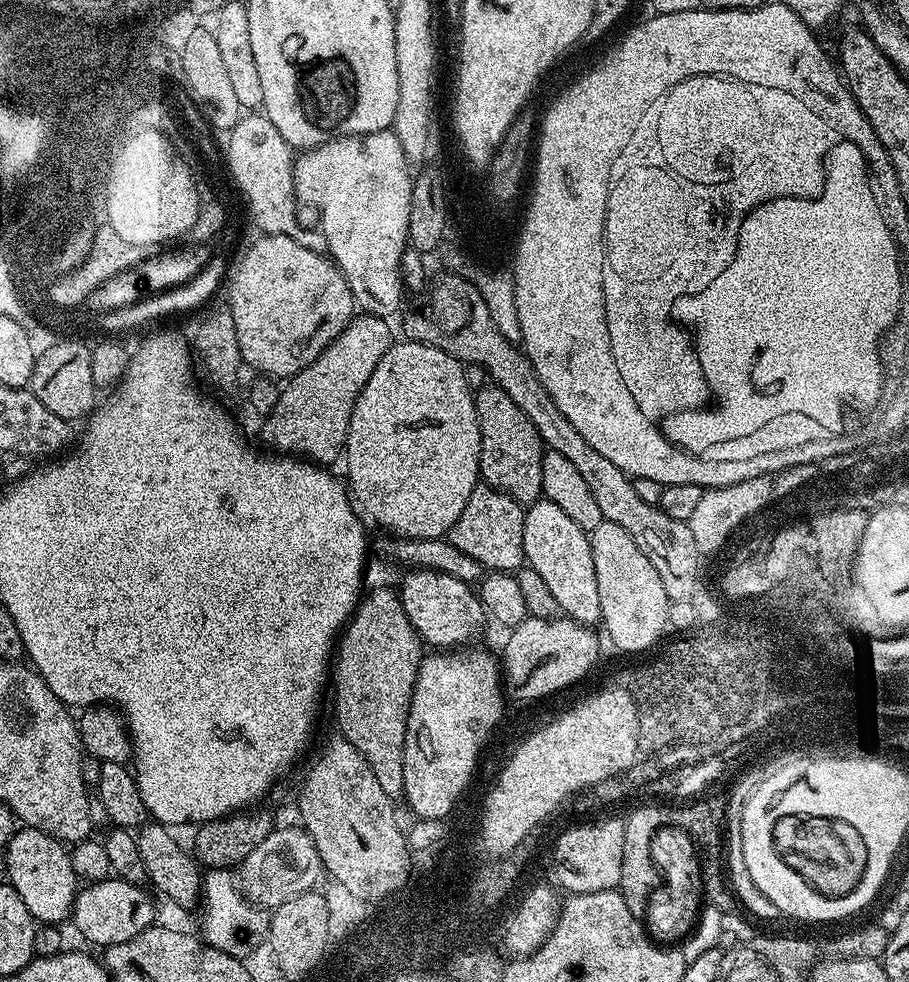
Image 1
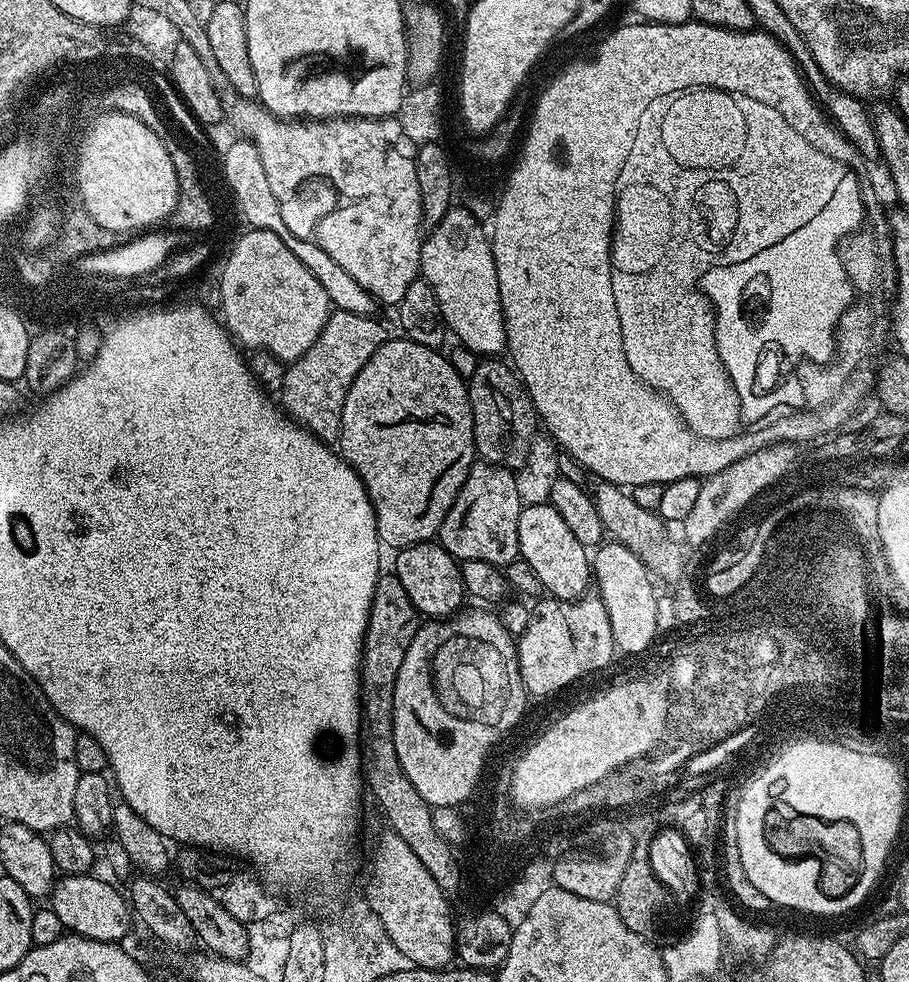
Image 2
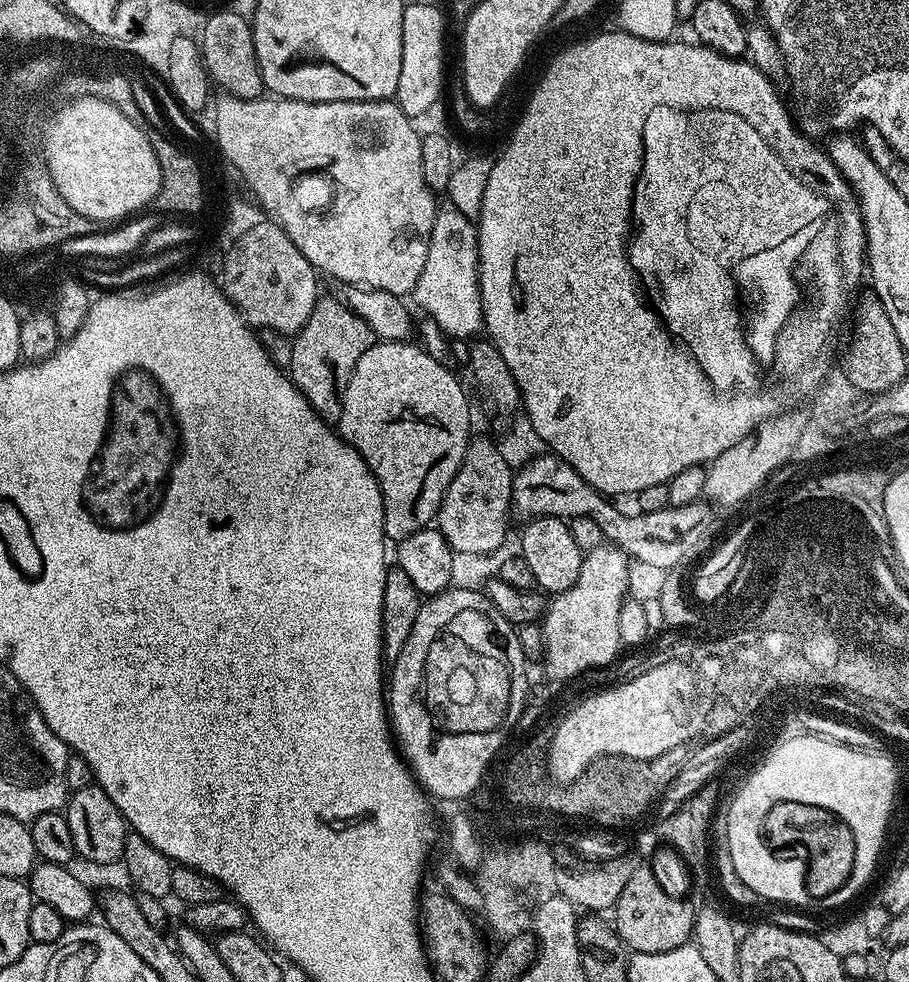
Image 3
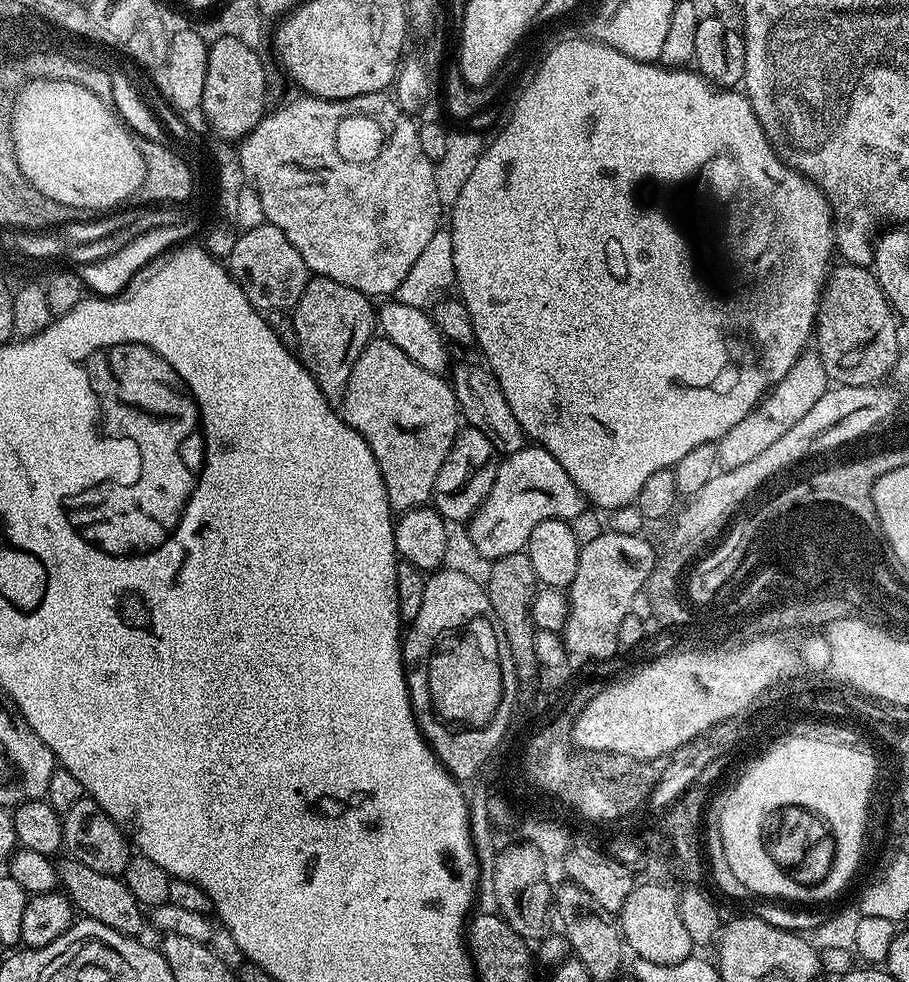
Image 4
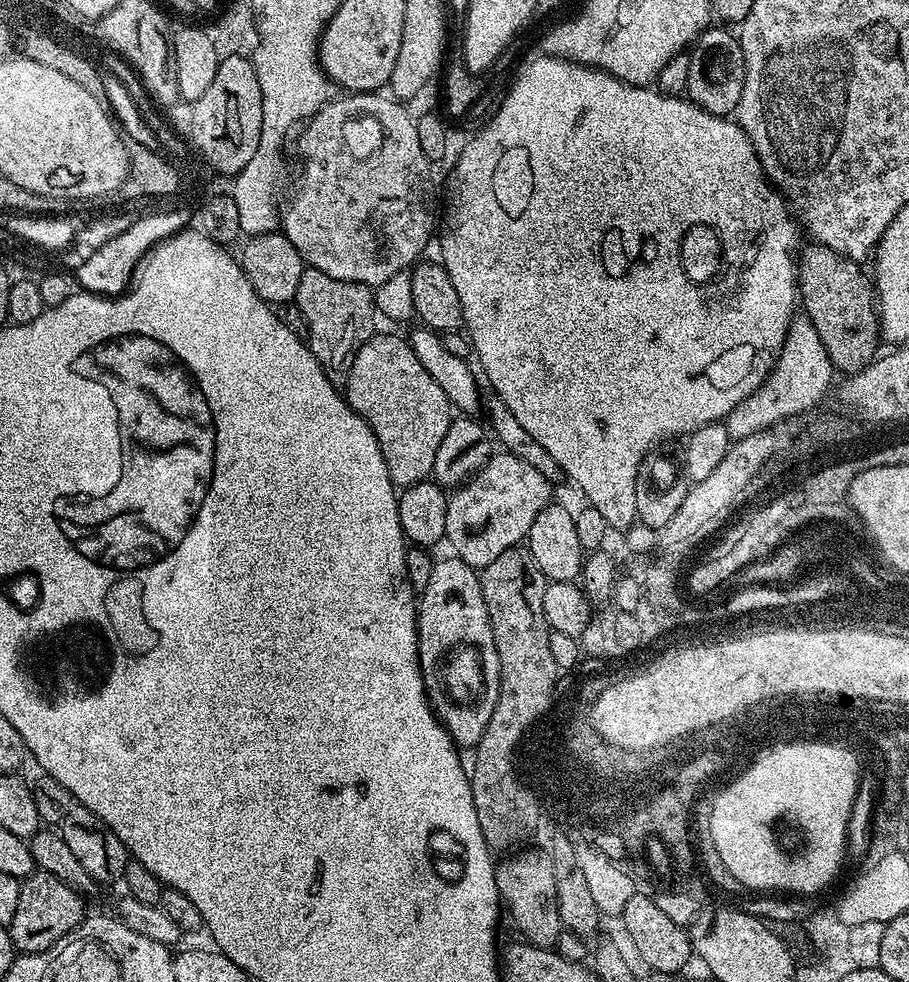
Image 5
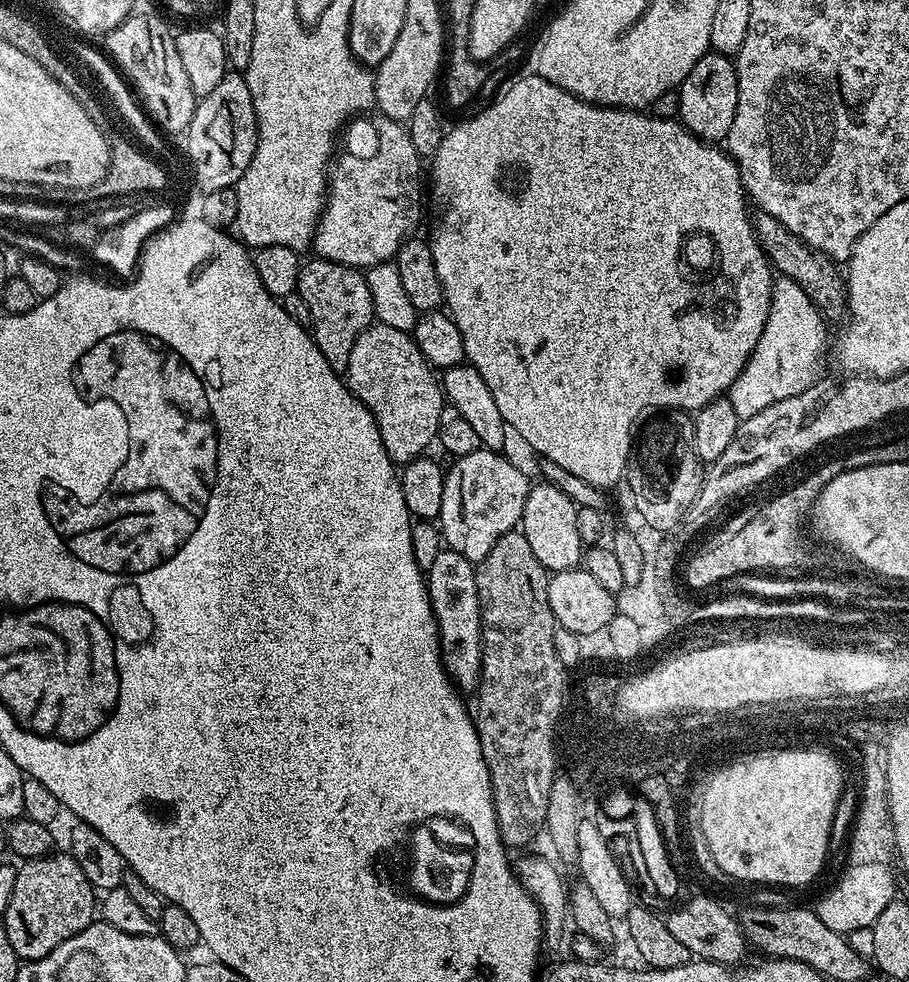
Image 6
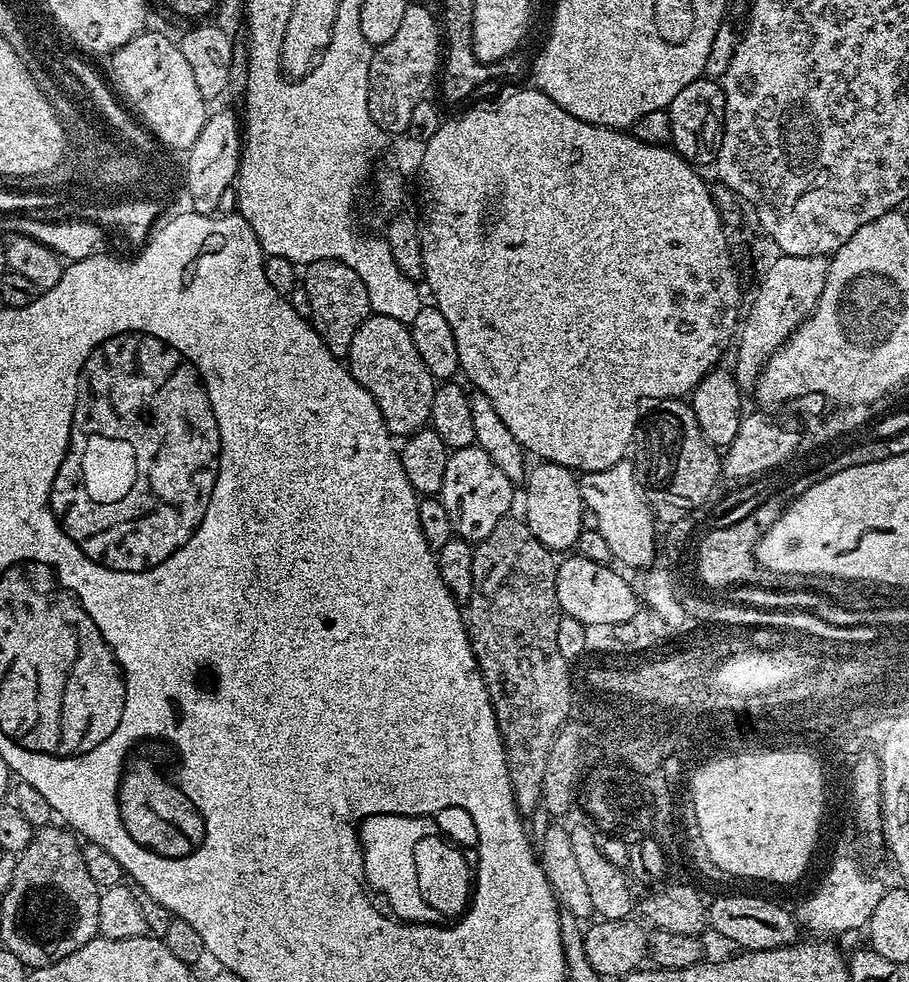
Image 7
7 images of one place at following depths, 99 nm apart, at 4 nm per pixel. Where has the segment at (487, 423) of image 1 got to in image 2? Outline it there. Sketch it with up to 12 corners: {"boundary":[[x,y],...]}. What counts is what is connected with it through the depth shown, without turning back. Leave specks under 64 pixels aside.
{"boundary":[[481,359],[466,380],[481,461],[519,470],[538,417],[520,377]]}

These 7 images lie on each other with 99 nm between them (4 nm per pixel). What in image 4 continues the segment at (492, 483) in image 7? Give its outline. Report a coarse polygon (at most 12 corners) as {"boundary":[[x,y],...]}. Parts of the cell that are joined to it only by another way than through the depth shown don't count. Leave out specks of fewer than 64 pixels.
{"boundary":[[539,446],[507,453],[467,521],[488,562],[525,551],[534,526],[585,511]]}

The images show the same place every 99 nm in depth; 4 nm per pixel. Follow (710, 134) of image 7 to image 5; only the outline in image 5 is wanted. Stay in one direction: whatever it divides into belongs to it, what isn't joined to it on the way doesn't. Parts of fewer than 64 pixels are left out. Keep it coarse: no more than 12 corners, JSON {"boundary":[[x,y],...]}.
{"boundary":[[709,26],[690,48],[687,99],[731,117],[746,62],[737,33]]}

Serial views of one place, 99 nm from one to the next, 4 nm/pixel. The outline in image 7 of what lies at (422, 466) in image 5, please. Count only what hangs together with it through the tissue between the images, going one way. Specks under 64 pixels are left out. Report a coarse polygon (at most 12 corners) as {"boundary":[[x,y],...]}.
{"boundary":[[370,314],[346,363],[393,437],[431,421],[438,381],[409,325]]}

